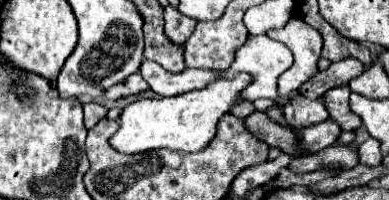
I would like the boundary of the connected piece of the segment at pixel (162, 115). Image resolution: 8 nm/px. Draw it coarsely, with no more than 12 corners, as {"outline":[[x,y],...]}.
{"outline":[[249,77],[129,103],[119,153],[197,151]]}

